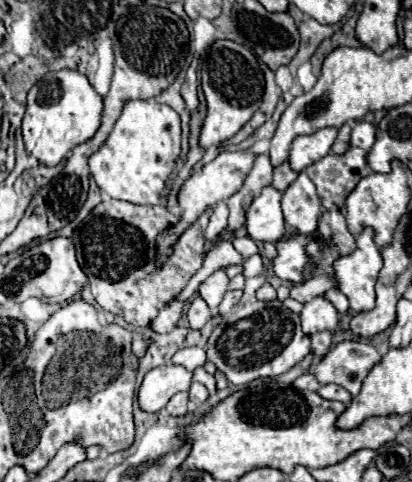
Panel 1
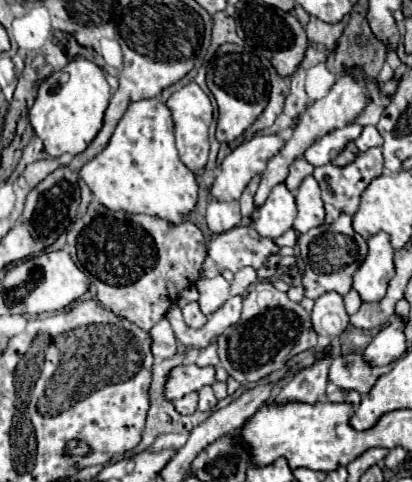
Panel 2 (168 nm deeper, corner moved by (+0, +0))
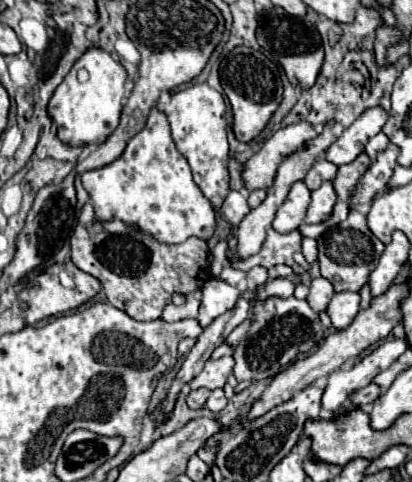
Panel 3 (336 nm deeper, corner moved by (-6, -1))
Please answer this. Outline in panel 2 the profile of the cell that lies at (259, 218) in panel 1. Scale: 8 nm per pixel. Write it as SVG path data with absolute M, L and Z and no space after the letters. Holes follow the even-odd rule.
M284 183L276 185L262 207L252 213L254 227L262 237L280 237L296 219L296 201Z

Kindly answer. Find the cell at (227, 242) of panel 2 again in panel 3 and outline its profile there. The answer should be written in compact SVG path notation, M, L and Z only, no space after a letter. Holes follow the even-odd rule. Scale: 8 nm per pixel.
M270 228L260 252L252 254L244 260L234 260L238 240L234 236L230 236L228 250L226 250L228 264L230 264L230 268L242 270L242 272L248 272L252 266L264 266L264 268L272 268L276 264L292 266L294 264L292 256L294 256L294 252L300 250L300 240L302 240L302 236L298 234L298 230L288 232L288 234L278 234L274 228Z

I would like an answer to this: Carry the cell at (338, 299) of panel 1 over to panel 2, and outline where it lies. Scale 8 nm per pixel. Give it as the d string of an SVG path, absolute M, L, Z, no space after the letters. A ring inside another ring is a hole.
M354 289L344 297L344 303L346 303L346 311L348 311L350 315L354 315L354 313L360 309L360 305L362 305L360 295L358 295Z

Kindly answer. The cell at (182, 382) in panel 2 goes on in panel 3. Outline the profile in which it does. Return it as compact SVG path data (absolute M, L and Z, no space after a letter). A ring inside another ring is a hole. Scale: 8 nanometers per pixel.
M222 356L220 360L214 360L214 362L208 360L204 370L190 382L190 388L192 390L198 390L198 388L208 388L208 390L224 388L226 378L232 372L232 366L234 366L232 356Z

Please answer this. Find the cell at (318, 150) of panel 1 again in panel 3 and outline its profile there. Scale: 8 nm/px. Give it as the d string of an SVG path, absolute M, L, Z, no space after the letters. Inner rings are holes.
M378 106L366 110L366 114L362 114L350 128L346 128L344 134L326 150L326 160L336 166L352 162L364 150L368 138L382 130L386 118L386 110L378 110Z

